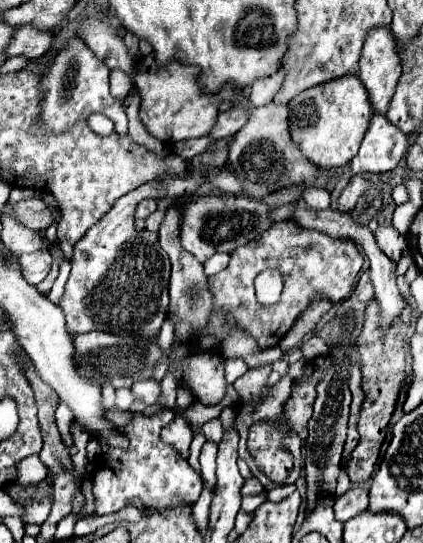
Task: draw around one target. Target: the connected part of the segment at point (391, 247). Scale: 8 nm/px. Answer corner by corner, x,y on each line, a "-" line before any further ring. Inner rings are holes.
389,223
379,225
379,229
375,231
375,241
377,241
379,249
381,249
389,259
393,259
395,263
399,261
401,251
407,247
407,237
401,235
401,233
399,233
393,225
389,225

